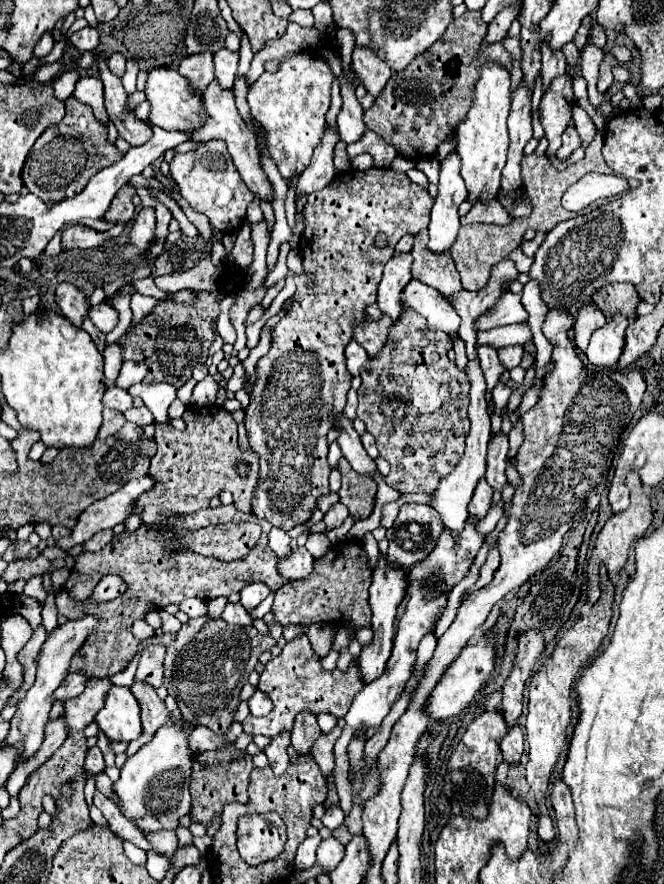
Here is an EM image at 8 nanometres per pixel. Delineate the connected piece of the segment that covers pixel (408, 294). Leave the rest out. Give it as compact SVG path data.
M411 280L403 290L403 308L415 308L427 318L431 330L443 330L449 336L459 328L459 316L447 298L435 288Z

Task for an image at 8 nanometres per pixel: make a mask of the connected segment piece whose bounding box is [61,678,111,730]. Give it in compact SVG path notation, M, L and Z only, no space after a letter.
M91 678L89 684L85 684L85 692L81 696L67 700L63 718L67 724L67 730L85 730L89 722L95 720L95 714L101 710L101 704L105 702L105 694L111 688L111 682L105 678Z

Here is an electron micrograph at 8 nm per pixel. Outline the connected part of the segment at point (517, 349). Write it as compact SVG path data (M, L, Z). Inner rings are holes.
M507 346L507 348L497 350L497 354L499 354L499 360L501 360L503 368L511 370L511 368L519 366L521 356L523 356L523 348L521 346Z

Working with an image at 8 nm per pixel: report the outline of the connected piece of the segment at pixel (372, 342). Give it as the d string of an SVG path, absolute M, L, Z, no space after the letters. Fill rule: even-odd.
M381 314L379 320L365 316L365 320L357 322L357 328L353 328L353 340L359 342L367 350L369 356L375 356L385 344L391 324L393 320L385 314Z

